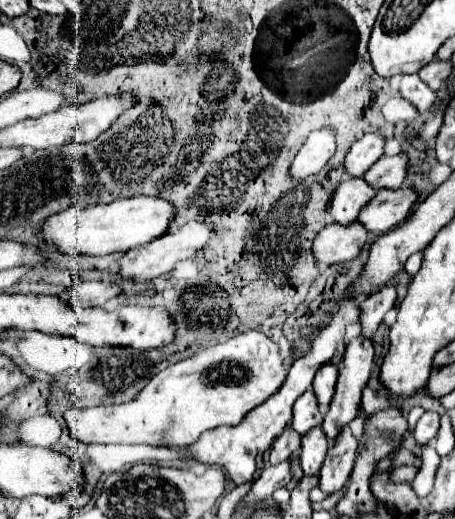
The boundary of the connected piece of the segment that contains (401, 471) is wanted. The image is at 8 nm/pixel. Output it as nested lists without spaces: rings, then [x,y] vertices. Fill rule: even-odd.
[[[397,466],[397,468],[391,470],[389,480],[391,480],[393,484],[413,484],[417,472],[419,472],[417,466]]]

